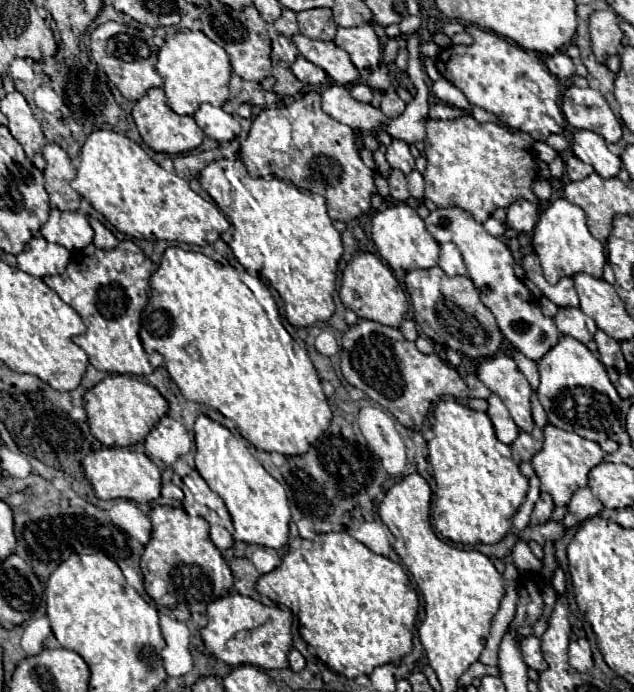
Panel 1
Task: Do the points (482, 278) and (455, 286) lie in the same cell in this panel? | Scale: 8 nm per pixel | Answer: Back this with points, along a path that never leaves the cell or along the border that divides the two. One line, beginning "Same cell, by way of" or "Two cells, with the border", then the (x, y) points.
Two cells, with the border (467, 276), (479, 291), (482, 303), (496, 318), (496, 323), (502, 332), (505, 343)

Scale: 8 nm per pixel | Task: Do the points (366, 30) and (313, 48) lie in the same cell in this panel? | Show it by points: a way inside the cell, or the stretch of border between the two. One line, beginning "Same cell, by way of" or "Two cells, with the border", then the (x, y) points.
Two cells, with the border (334, 40), (338, 47), (341, 47), (350, 55), (352, 63), (354, 63), (356, 69), (361, 74)

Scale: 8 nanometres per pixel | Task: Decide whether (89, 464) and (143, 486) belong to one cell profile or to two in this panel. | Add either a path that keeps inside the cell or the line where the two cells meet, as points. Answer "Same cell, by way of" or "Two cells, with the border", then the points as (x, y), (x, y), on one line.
Same cell, by way of (95, 472), (120, 465)

